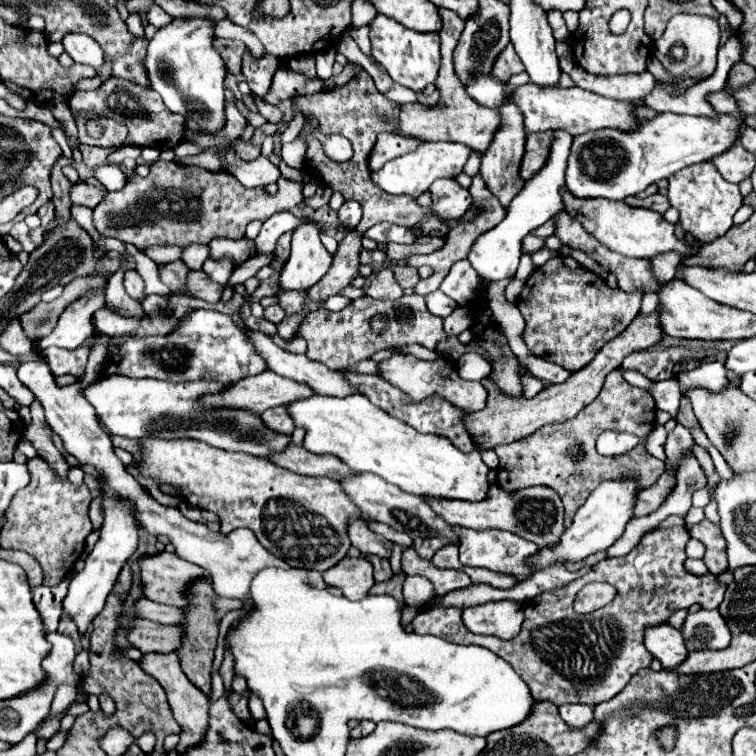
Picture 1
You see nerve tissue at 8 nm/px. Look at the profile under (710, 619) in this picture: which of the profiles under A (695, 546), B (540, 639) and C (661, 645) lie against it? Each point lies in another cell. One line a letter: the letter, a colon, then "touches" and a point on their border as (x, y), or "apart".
A: apart
B: touches (709, 608)
C: touches (683, 639)

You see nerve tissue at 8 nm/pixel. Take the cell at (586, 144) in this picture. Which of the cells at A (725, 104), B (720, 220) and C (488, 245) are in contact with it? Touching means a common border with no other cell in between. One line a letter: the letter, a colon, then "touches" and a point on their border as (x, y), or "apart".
A: touches (732, 115)
B: touches (688, 166)
C: touches (566, 160)

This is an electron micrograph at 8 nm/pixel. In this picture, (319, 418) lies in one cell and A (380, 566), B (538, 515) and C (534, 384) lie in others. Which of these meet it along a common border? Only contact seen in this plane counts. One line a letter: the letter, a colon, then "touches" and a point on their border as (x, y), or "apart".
A: apart
B: touches (460, 498)
C: apart

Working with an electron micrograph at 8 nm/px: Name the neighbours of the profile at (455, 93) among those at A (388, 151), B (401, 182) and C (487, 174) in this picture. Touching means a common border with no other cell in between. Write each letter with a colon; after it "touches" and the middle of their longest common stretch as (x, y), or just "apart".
A: touches (409, 137)
B: touches (450, 141)
C: touches (495, 132)

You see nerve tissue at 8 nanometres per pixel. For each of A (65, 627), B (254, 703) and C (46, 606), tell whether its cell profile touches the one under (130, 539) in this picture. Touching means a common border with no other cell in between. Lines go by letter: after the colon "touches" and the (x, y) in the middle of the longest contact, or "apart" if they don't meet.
A: touches (73, 622)
B: apart
C: touches (65, 595)

